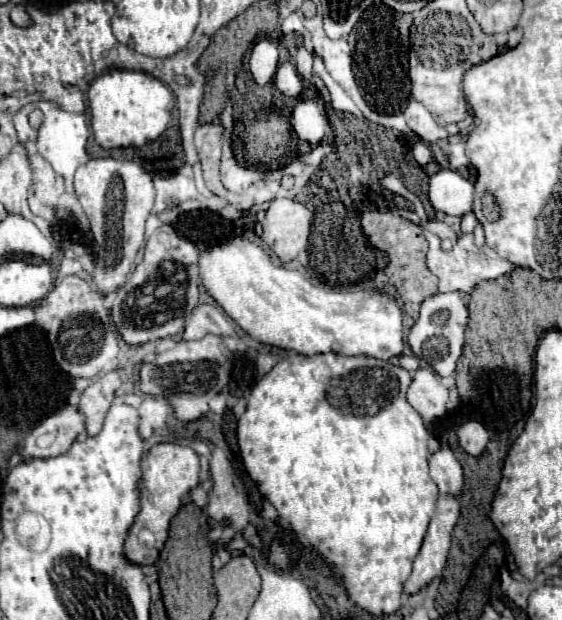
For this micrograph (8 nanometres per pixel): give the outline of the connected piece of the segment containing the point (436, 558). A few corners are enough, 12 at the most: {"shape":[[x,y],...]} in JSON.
{"shape":[[440,495],[404,593],[440,577],[460,501]]}

